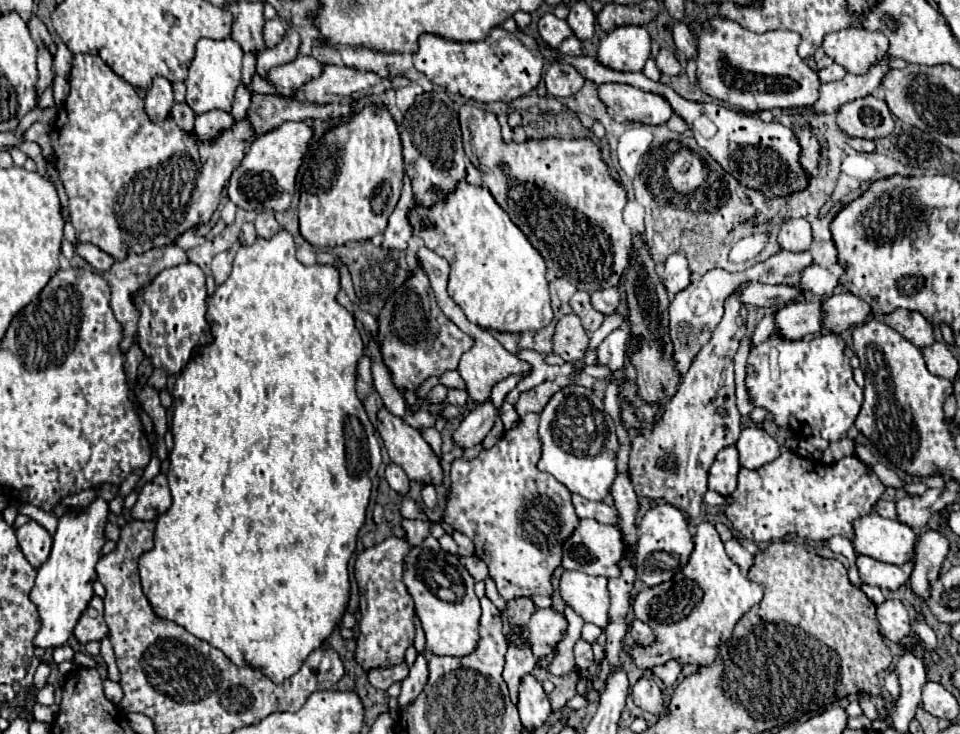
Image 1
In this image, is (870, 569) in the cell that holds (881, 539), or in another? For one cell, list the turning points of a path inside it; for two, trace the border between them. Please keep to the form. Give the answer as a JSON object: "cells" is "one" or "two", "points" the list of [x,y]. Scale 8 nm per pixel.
{"cells":"two","points":[[859,555],[863,554],[864,556],[874,558],[874,560],[879,560],[880,562],[895,565],[905,564],[906,562],[913,561]]}

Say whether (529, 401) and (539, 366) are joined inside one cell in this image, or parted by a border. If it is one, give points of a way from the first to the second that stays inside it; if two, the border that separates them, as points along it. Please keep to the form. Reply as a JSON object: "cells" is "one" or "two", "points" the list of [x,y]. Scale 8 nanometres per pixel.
{"cells":"two","points":[[514,405],[516,400],[520,398],[520,394],[532,390],[532,388],[539,386],[542,382],[546,380],[551,382],[558,381]]}

